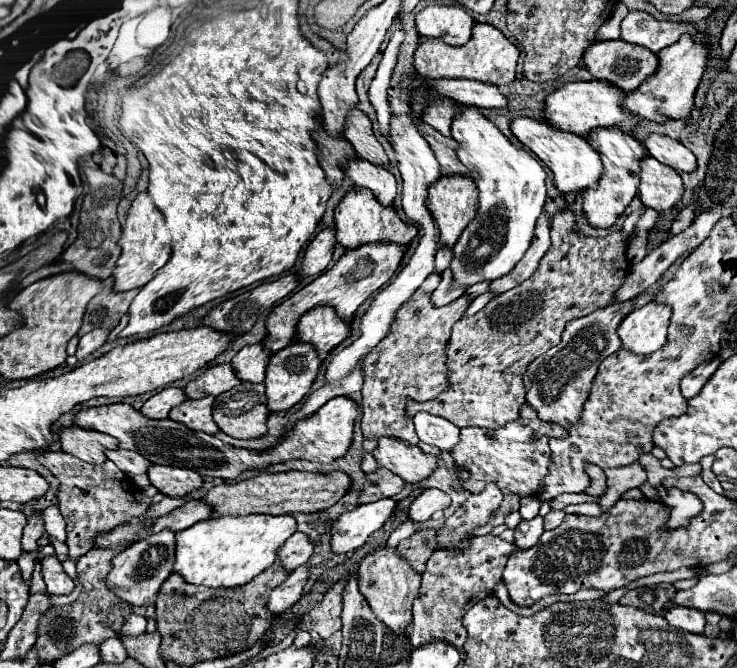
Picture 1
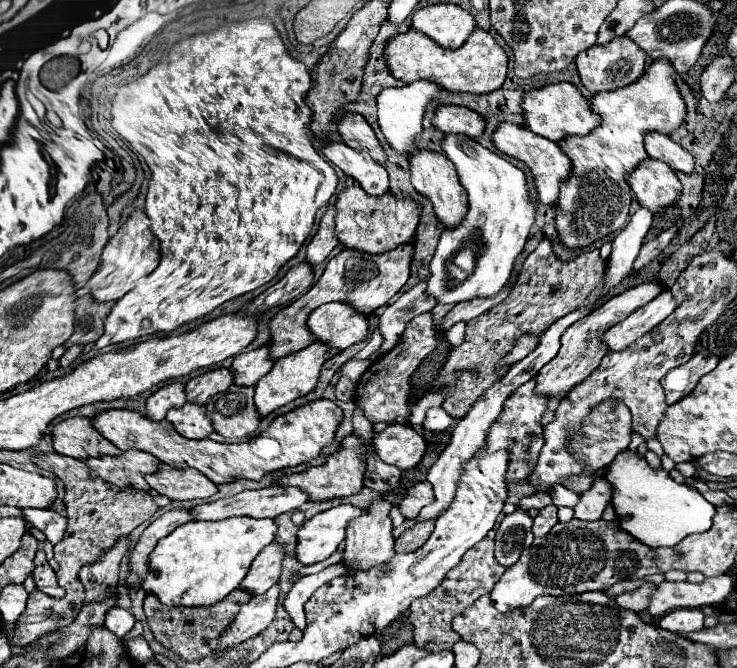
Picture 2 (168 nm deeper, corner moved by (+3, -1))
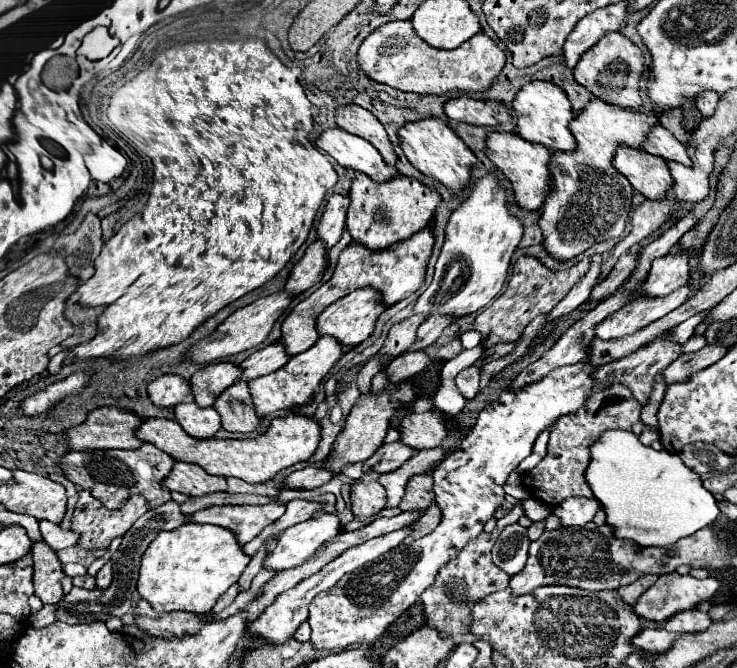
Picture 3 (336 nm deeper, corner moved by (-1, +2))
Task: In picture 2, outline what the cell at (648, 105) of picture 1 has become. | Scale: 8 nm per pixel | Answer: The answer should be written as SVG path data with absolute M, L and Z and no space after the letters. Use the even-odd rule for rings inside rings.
M656 60L636 84L614 92L594 94L590 110L600 116L600 124L588 136L568 136L560 142L562 152L572 162L572 172L566 180L562 180L556 206L558 240L566 248L586 248L626 226L632 200L626 176L648 158L642 142L644 134L652 130L670 134L686 118L686 106L674 84L674 74L676 72L670 64Z

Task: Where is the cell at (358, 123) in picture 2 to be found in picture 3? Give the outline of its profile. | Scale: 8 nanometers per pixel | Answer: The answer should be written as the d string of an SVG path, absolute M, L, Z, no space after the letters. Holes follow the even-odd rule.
M360 105L338 107L336 123L338 123L340 129L346 129L348 133L354 133L354 135L370 141L378 149L378 153L382 155L382 159L388 167L396 165L394 145L390 143L384 125L370 111L366 111Z

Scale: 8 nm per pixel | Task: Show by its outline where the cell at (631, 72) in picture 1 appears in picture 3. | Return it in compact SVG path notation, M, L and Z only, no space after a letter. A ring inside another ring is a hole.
M606 33L592 49L582 53L578 65L574 67L574 79L586 89L590 89L594 97L628 109L638 109L642 105L640 97L642 73L644 73L642 49L636 47L630 39L626 39L622 33Z

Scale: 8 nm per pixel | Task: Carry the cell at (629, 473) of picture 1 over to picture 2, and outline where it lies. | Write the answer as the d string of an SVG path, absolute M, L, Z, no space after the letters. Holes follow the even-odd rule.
M596 478L592 488L580 494L578 504L572 508L574 518L578 520L598 520L602 518L602 512L610 500L610 484L606 484L604 478Z

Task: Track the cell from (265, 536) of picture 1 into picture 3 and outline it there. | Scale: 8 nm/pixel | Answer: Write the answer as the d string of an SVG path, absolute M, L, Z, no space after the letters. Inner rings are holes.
M186 523L178 529L162 531L150 543L140 565L138 593L156 611L210 613L218 597L240 579L248 563L250 555L242 549L230 529Z

